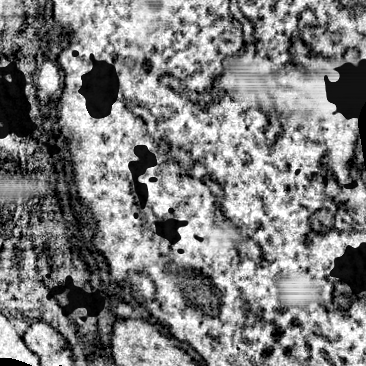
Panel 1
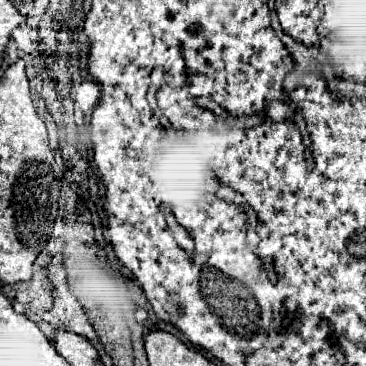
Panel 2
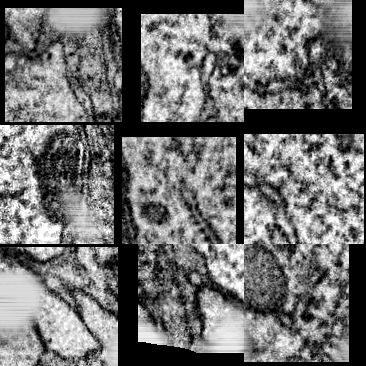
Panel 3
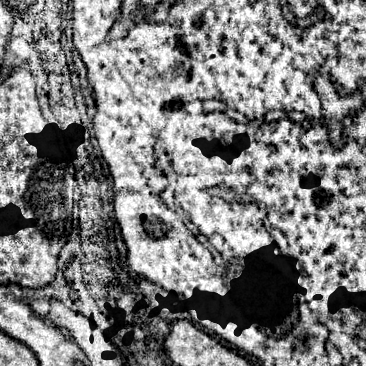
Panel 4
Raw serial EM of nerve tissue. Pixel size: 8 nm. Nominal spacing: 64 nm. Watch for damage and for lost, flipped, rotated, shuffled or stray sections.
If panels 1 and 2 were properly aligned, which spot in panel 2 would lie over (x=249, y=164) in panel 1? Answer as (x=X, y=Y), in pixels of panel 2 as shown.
(x=288, y=181)

